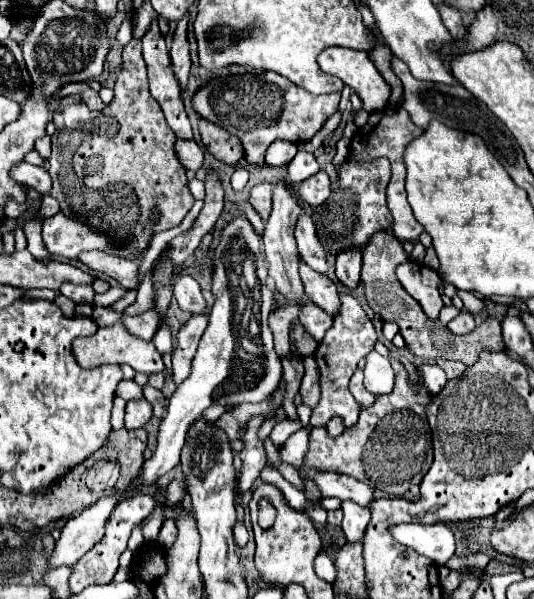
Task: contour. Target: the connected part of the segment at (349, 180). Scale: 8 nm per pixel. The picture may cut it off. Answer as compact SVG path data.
M345 160L339 170L339 190L333 190L327 206L315 208L315 224L317 234L321 236L325 248L333 254L351 248L351 246L365 246L373 232L391 226L391 212L387 208L385 190L389 184L391 166L389 160L371 160L363 164L355 164L353 160Z

